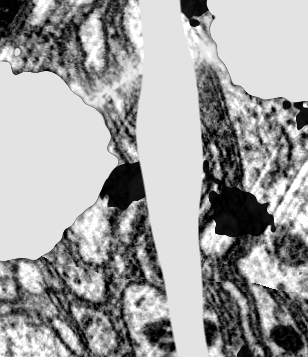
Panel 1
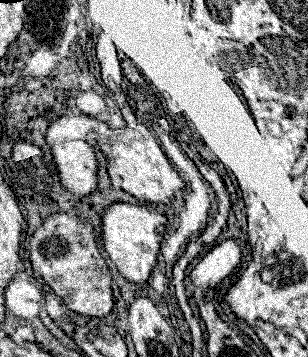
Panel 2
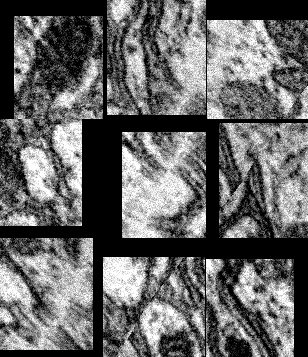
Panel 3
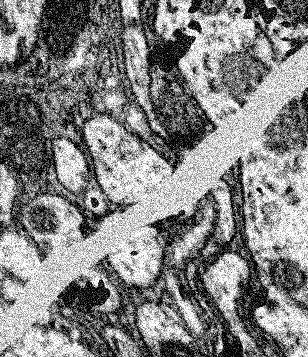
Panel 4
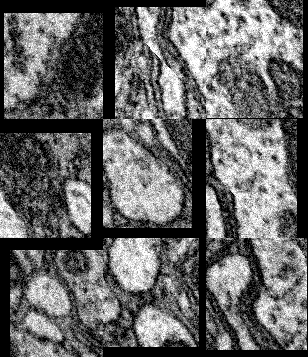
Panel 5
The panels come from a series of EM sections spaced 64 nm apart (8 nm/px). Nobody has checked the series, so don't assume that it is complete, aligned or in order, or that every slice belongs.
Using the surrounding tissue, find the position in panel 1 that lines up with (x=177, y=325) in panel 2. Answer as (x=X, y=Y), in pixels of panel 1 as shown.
(x=223, y=302)

